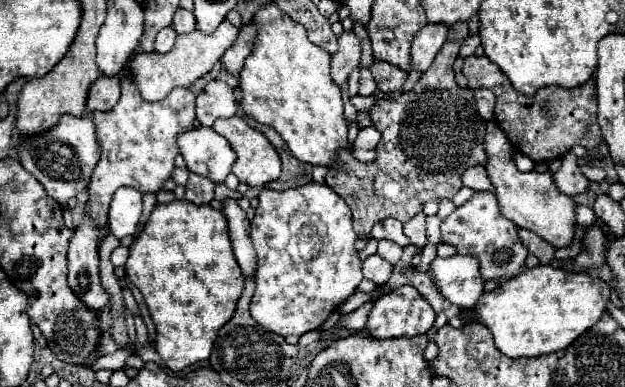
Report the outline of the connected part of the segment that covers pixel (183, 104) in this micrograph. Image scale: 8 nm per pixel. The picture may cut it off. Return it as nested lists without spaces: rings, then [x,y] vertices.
[[[128,65],[122,71],[122,97],[110,111],[92,113],[92,121],[98,131],[102,157],[94,169],[88,185],[88,201],[82,223],[74,229],[68,245],[68,285],[92,311],[100,311],[108,303],[108,293],[100,283],[98,269],[98,245],[108,233],[108,209],[112,195],[118,187],[134,187],[140,193],[156,193],[164,181],[172,177],[174,159],[180,153],[176,135],[194,127],[196,95],[190,89],[172,89],[166,99],[148,103],[138,93]]]

